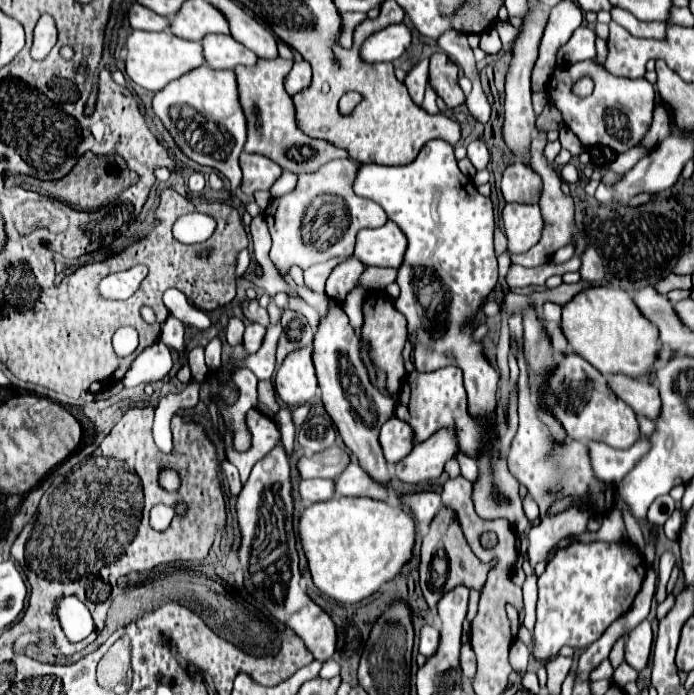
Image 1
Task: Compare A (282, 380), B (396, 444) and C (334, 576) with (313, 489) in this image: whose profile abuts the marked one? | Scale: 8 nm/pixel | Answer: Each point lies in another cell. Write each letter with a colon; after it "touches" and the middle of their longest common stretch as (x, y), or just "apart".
A: apart
B: apart
C: touches (328, 500)

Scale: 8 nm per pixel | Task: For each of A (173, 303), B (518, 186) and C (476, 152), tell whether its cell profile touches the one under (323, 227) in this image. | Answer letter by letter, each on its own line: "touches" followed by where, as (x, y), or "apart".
A: apart
B: apart
C: apart

